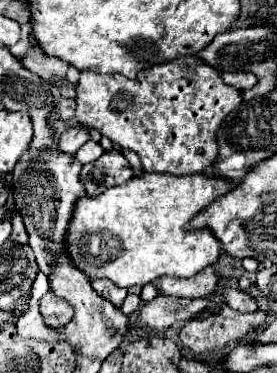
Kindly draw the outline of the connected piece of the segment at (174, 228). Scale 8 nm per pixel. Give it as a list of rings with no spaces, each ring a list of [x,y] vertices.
[[[141,173],[129,179],[123,185],[115,185],[105,189],[97,197],[83,195],[77,199],[67,235],[65,235],[65,251],[71,257],[73,265],[85,273],[87,279],[109,279],[117,287],[133,287],[147,285],[163,275],[173,277],[191,277],[211,265],[219,257],[221,245],[213,235],[201,233],[185,233],[185,223],[193,219],[199,211],[211,205],[217,197],[229,193],[235,183],[225,183],[223,179],[209,179],[203,173],[173,177],[165,173]]]

